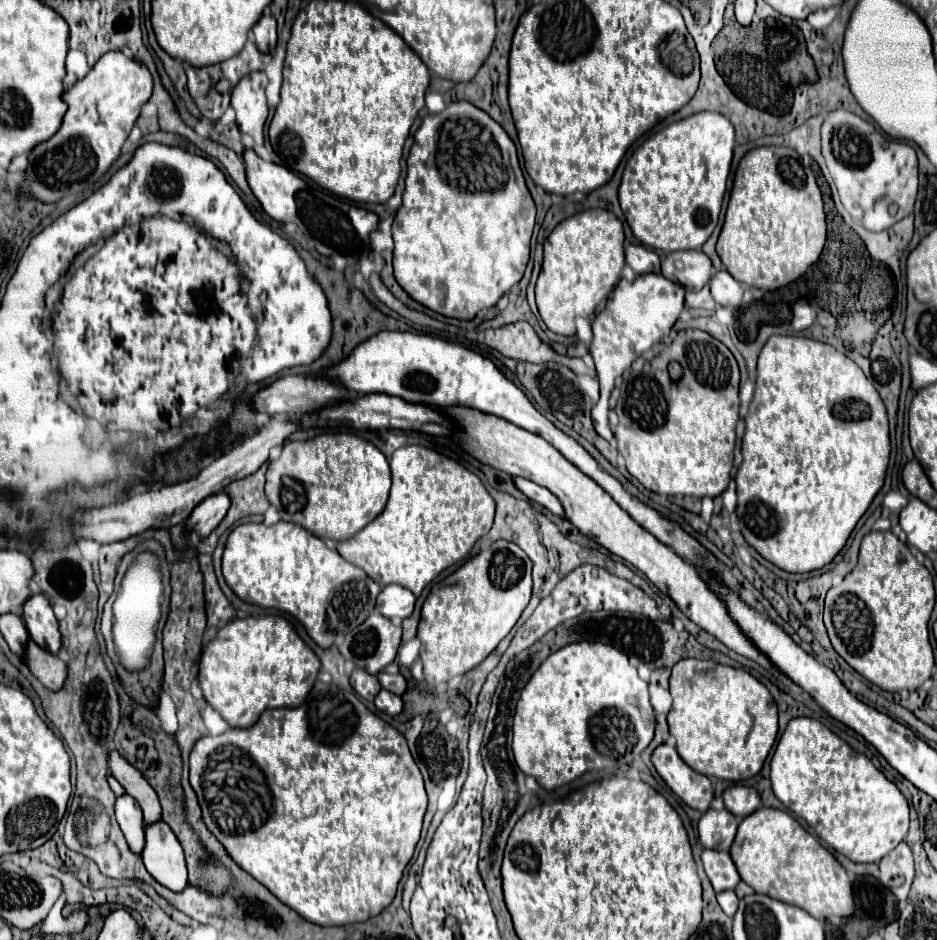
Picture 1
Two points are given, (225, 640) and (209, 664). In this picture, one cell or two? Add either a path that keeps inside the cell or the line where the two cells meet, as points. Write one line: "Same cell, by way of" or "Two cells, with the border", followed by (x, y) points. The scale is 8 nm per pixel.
Same cell, by way of (212, 648)

